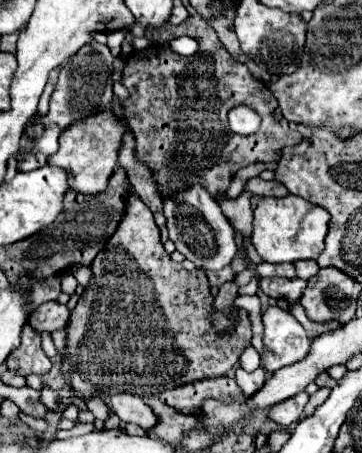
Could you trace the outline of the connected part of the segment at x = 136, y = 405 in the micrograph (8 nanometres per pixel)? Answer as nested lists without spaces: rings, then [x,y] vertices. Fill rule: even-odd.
[[[116,395],[110,401],[110,407],[124,423],[136,423],[144,431],[152,431],[158,423],[156,413],[136,395]]]

